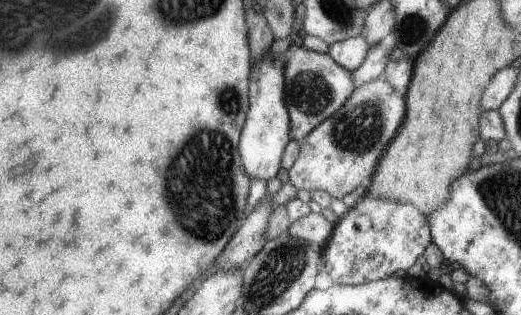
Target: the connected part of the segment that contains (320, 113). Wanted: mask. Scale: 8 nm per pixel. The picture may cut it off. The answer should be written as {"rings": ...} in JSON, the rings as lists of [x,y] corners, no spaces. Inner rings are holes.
{"rings":[[[291,43],[285,59],[285,85],[289,85],[288,114],[293,117],[292,137],[301,142],[313,129],[344,107],[356,91],[357,82],[352,72],[339,65],[328,53],[317,53]]]}

